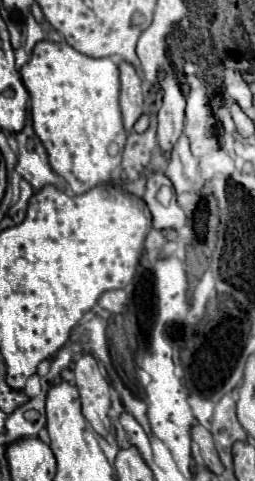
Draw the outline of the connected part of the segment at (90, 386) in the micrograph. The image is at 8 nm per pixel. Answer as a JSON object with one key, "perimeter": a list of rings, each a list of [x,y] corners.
{"perimeter":[[[85,352],[75,360],[73,366],[75,372],[75,382],[79,388],[81,396],[81,406],[83,406],[83,416],[87,422],[93,426],[93,430],[99,436],[109,436],[111,434],[111,420],[109,420],[109,384],[101,376],[97,360],[93,354]]]}

